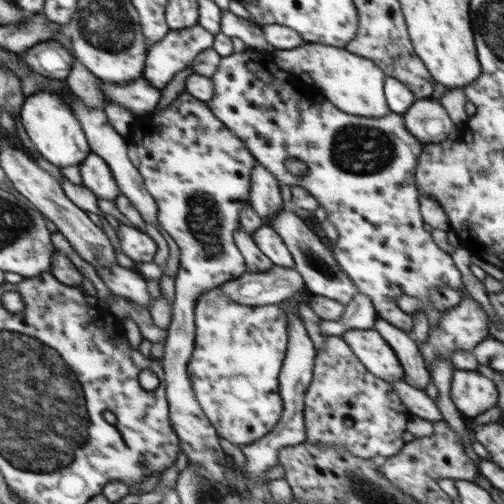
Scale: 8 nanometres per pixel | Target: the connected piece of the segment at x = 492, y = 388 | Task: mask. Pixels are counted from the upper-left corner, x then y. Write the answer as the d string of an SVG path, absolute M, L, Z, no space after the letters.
M462 369L454 371L450 396L455 407L470 418L480 416L499 401L496 384L490 378Z

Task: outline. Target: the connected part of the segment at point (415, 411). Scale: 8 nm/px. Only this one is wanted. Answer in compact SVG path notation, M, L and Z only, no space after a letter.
M404 380L388 382L408 407L411 415L418 416L431 423L443 420L443 416L433 398L430 398L425 391L410 386Z

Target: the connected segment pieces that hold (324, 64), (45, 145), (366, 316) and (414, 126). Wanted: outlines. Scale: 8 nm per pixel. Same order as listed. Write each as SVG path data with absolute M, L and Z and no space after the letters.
M310 42L304 46L293 48L292 50L271 50L270 54L275 63L286 73L288 72L293 76L310 76L312 80L311 87L328 99L331 104L334 104L338 110L348 115L378 119L391 112L384 94L384 84L386 80L384 71L375 62L372 62L372 60L364 56L355 55L349 50L336 47L335 45Z
M39 91L25 98L20 110L20 120L24 124L26 133L48 162L60 169L85 163L91 154L86 135L64 98L53 92Z
M357 292L350 303L345 305L344 314L338 320L320 321L320 330L326 335L341 336L350 329L374 329L377 314L373 302L361 292Z
M431 97L416 98L403 118L406 130L424 145L447 140L448 134L457 129L440 100Z

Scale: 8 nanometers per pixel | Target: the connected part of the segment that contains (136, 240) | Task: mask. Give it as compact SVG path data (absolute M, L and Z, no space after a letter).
M130 225L118 228L117 236L120 240L122 252L135 262L152 262L158 245L145 231Z

